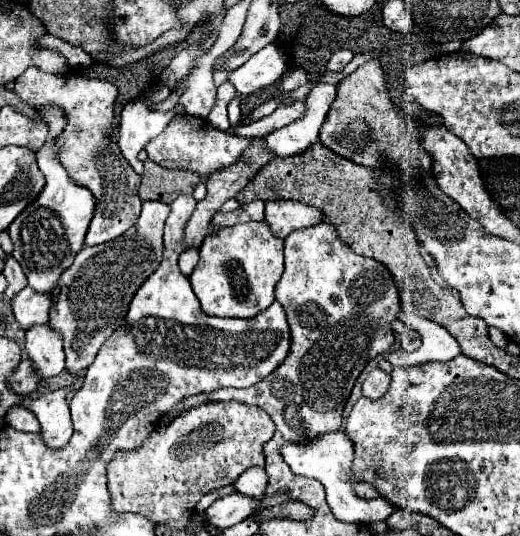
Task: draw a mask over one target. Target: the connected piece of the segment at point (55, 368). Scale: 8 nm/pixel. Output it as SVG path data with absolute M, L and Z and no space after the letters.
M37 325L27 331L25 351L29 355L31 367L43 379L59 375L65 367L63 341L61 341L59 333L55 333L47 325Z

